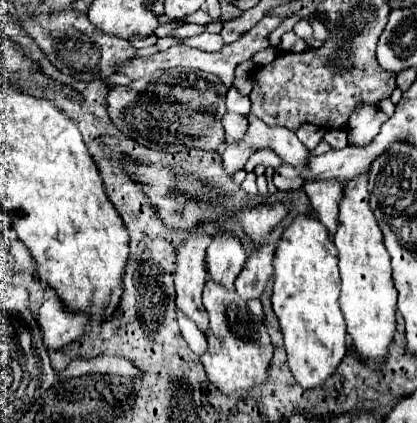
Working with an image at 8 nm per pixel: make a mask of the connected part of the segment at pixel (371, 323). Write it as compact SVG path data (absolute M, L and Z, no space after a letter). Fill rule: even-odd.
M360 174L342 182L342 198L338 204L338 228L334 234L334 246L340 252L340 278L342 294L340 308L348 324L352 344L370 364L382 362L388 352L388 344L396 332L396 288L392 286L390 254L384 248L382 232L370 210L370 192L366 188L368 174Z

